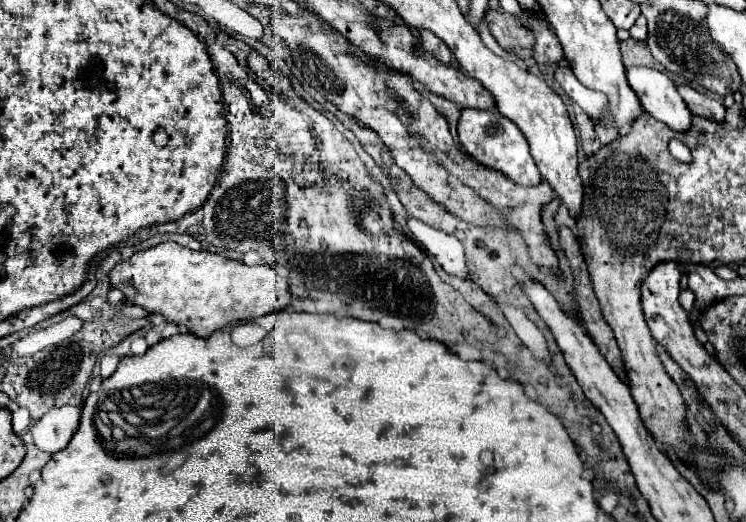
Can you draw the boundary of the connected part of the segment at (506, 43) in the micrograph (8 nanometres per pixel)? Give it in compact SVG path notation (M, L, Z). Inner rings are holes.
M489 10L485 14L485 24L489 26L491 36L499 42L503 50L533 48L535 44L533 32L527 32L527 28L523 28L517 16L513 14L507 14L501 10Z

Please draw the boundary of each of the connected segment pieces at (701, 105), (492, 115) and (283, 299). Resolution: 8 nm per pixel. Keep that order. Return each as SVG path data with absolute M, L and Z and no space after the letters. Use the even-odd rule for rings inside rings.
M677 84L677 90L681 92L681 98L685 100L685 104L691 108L691 112L695 116L717 120L717 122L725 120L725 106L723 106L723 102L713 100L713 98L697 92L689 84Z
M463 108L459 116L457 126L459 142L475 162L485 164L487 168L493 168L501 174L505 174L511 182L519 186L535 186L541 182L541 174L537 172L537 166L529 154L529 144L525 136L521 136L521 130L511 124L509 118L501 116L499 112L485 112L475 108Z
M163 242L135 252L109 272L109 282L123 292L125 302L141 306L149 314L161 314L167 322L185 326L199 338L209 338L231 322L279 312L291 302L287 280L271 266L245 266L221 254L193 252L175 242Z

